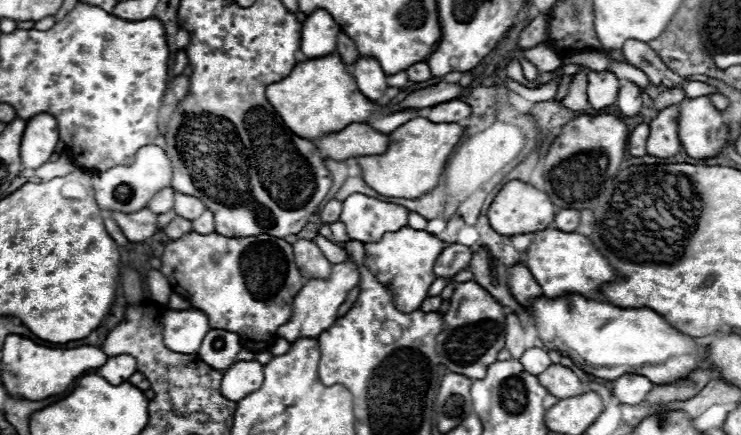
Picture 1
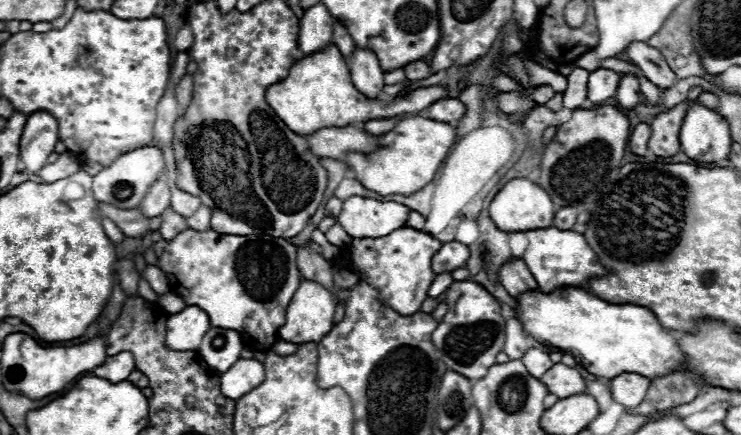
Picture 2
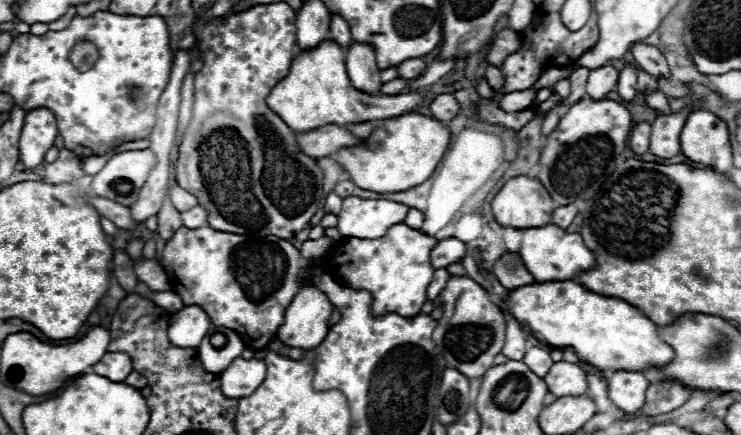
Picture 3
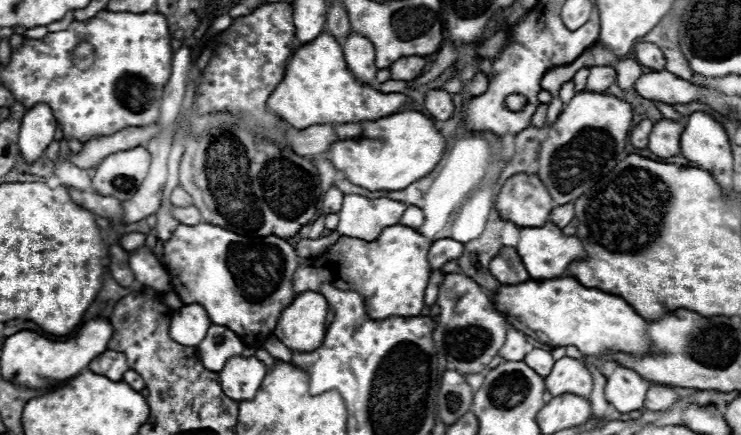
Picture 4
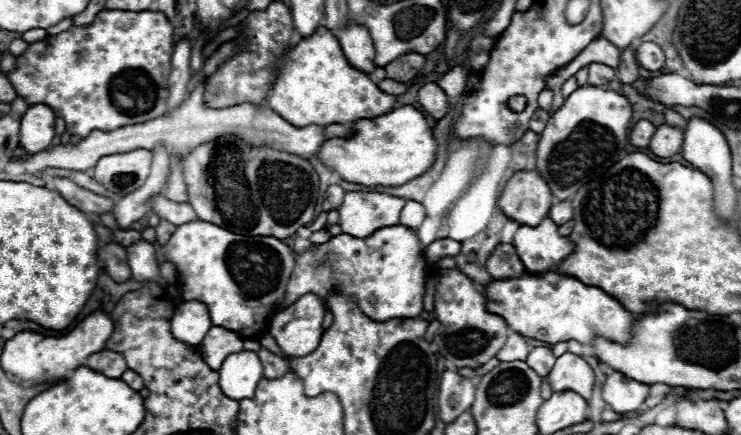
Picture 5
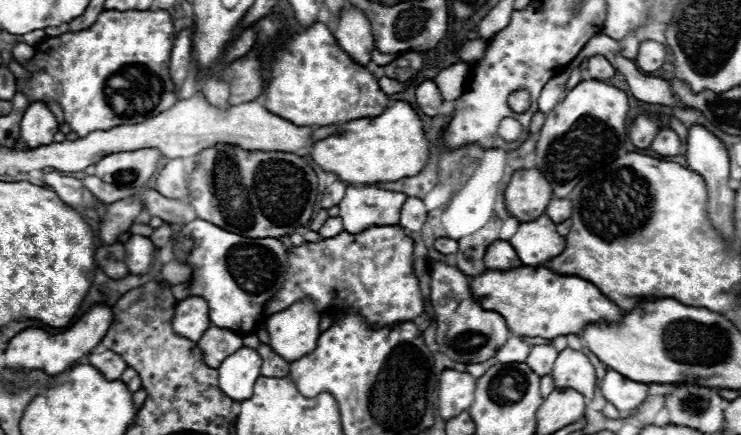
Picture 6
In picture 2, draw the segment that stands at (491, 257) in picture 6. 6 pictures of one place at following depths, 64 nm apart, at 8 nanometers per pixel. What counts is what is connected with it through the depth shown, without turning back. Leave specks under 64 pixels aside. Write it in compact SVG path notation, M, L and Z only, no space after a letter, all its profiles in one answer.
M510 258L500 266L500 282L512 296L518 296L526 290L536 290L536 280L520 258Z

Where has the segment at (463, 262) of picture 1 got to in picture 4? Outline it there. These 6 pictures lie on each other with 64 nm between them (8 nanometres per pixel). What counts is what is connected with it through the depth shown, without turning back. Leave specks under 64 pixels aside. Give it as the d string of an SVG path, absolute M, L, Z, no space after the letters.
M442 238L432 242L430 250L428 250L428 262L434 270L442 268L448 260L456 260L460 258L460 254L464 252L464 246L452 238Z

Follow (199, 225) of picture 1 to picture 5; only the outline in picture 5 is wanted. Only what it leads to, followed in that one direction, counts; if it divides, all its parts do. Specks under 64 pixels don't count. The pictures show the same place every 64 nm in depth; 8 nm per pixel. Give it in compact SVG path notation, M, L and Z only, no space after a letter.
M158 194L154 198L152 212L156 216L160 216L162 220L168 220L168 222L172 222L176 226L192 222L192 220L198 220L198 216L194 214L194 210L192 210L192 206L188 202L172 202L172 200L164 198L162 194Z

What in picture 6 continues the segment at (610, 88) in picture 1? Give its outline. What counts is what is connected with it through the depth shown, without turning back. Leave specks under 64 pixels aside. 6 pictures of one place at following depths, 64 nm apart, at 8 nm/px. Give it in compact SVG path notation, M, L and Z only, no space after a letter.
M592 56L588 60L588 72L594 80L608 80L616 74L616 68L604 56Z

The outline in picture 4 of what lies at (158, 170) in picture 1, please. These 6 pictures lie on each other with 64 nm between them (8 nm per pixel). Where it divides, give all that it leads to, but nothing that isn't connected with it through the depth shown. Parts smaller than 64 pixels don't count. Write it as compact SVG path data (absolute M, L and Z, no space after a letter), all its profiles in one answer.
M146 148L124 150L106 156L92 178L96 192L102 196L114 196L118 200L128 200L142 184L148 174L150 152Z

